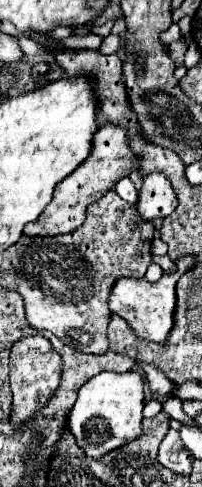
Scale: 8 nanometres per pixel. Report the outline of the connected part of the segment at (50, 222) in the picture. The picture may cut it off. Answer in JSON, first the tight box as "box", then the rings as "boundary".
{"box":[25,122,139,236],"boundary":[[[111,122],[103,124],[93,136],[91,154],[81,166],[77,166],[77,170],[69,178],[65,178],[65,182],[57,184],[53,202],[49,202],[47,210],[41,214],[41,218],[37,218],[37,222],[29,222],[29,226],[25,226],[25,236],[57,236],[77,230],[85,222],[85,208],[91,202],[97,202],[105,196],[107,190],[113,190],[121,178],[129,176],[133,170],[139,170],[139,158],[128,142],[129,136],[125,128]]]}

